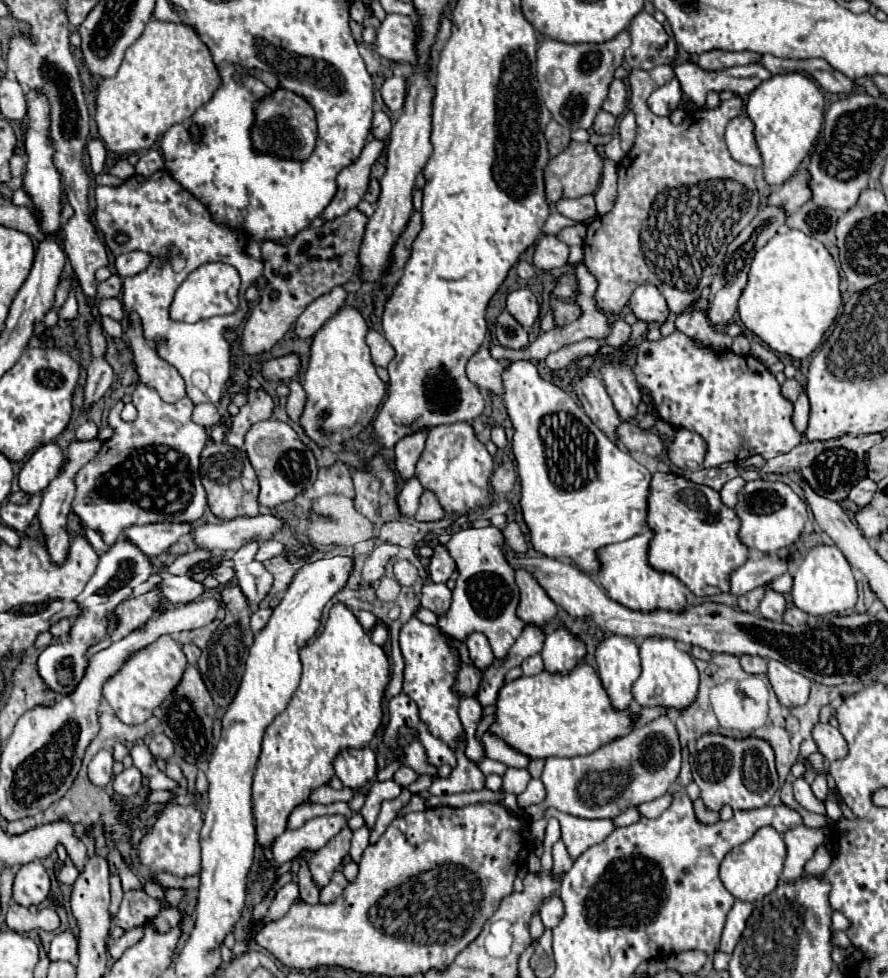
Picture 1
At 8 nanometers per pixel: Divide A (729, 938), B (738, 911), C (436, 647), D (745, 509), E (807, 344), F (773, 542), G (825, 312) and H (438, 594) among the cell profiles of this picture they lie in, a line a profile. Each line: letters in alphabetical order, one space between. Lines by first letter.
A B
C
D F
E G
H

